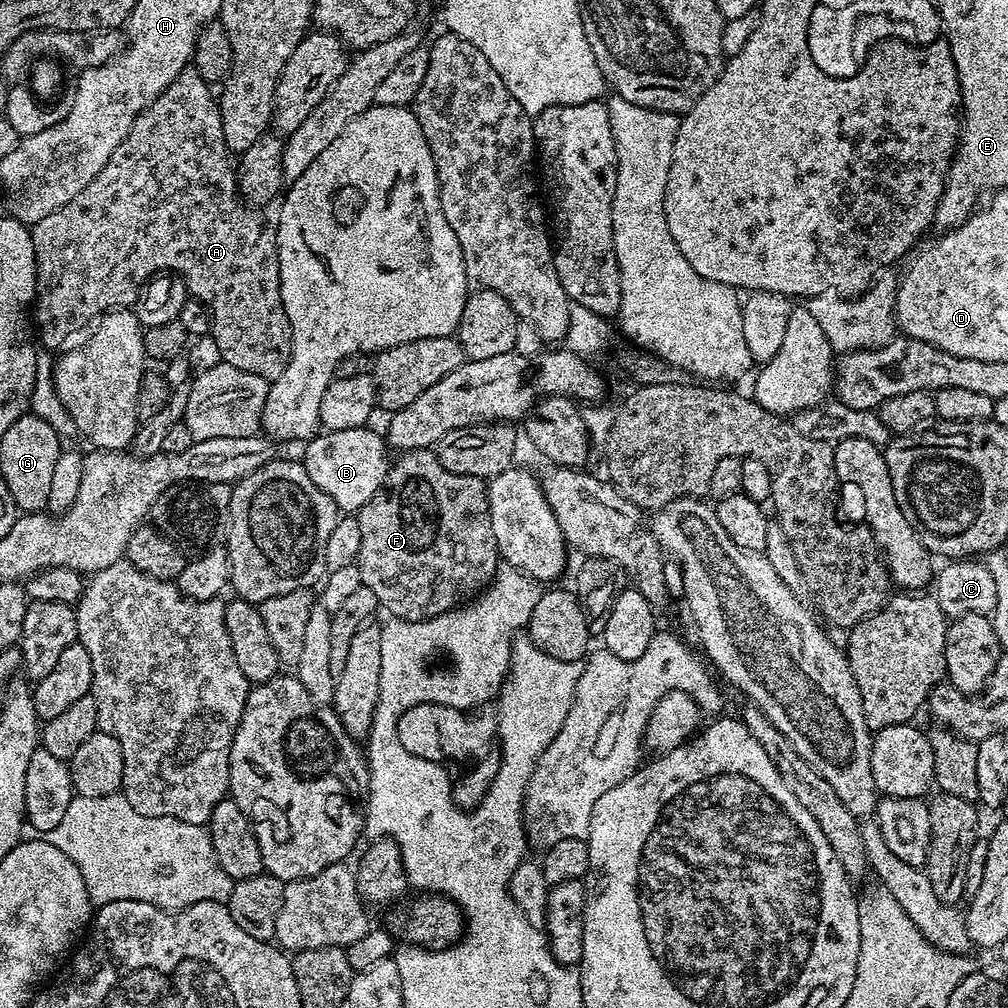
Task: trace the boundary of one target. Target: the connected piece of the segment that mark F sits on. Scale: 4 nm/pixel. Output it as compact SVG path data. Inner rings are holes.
M416 448L413 452L405 452L397 455L397 457L397 460L395 457L391 461L386 478L374 494L374 498L370 498L370 502L366 502L366 506L362 506L359 510L358 526L362 526L362 550L358 550L358 558L355 563L360 567L361 585L374 590L377 605L383 611L385 608L389 617L398 620L422 620L426 622L432 616L441 616L442 613L463 605L469 598L483 592L492 583L492 577L496 574L501 558L494 542L494 526L490 526L490 502L488 501L488 485L485 481L446 470L446 466L442 466L442 462L438 462L432 448Z

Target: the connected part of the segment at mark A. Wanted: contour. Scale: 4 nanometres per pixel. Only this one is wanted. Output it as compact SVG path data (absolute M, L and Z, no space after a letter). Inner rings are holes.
M192 66L185 68L170 82L170 86L166 86L166 90L162 90L162 94L158 94L158 98L154 98L150 107L141 110L136 121L130 126L126 138L122 138L118 150L114 150L114 154L110 154L110 162L106 162L106 166L102 166L102 170L98 170L96 177L82 190L82 194L74 194L74 198L70 198L70 202L66 202L66 206L58 206L58 210L54 210L54 214L46 214L46 218L31 225L30 231L36 255L34 328L38 333L41 345L44 343L48 348L63 349L69 343L67 340L75 332L82 331L84 327L87 329L104 313L131 309L135 305L136 296L142 285L156 273L174 272L183 278L184 285L188 287L189 297L200 300L208 307L208 313L212 319L210 335L218 346L218 354L223 363L238 366L238 370L246 370L246 374L258 374L258 378L269 382L276 380L278 374L282 374L282 370L286 370L286 362L290 362L292 353L292 331L290 330L290 318L286 318L286 310L282 302L280 259L278 258L276 234L270 224L268 228L267 222L256 213L259 211L255 207L243 203L240 199L240 189L236 186L236 169L233 161L228 161L230 153L222 134L220 105L211 90L213 89L210 84L196 72L196 69Z

